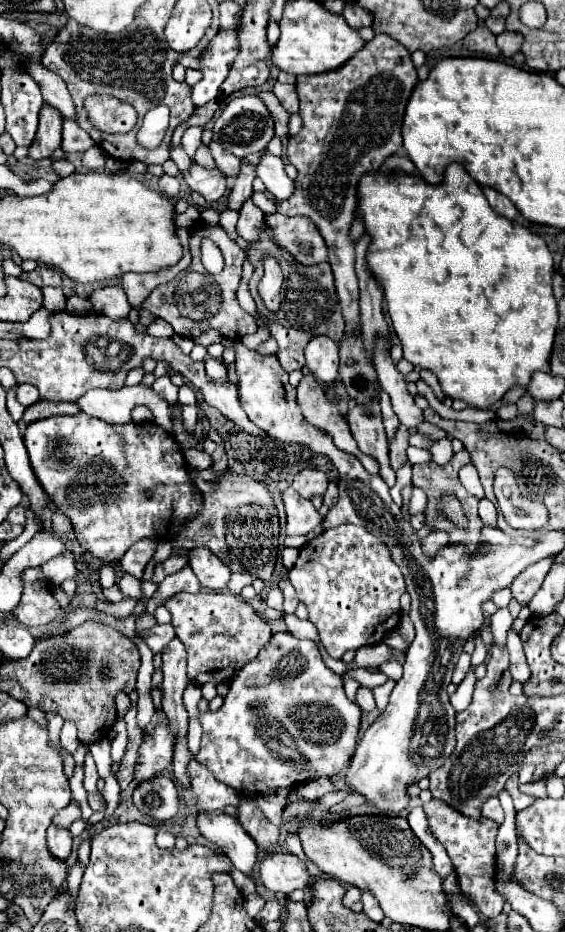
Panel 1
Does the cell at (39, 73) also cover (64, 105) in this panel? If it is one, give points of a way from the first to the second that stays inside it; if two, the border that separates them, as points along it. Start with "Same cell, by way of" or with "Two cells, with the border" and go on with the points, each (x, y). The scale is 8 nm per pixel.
Same cell, by way of (57, 87)

